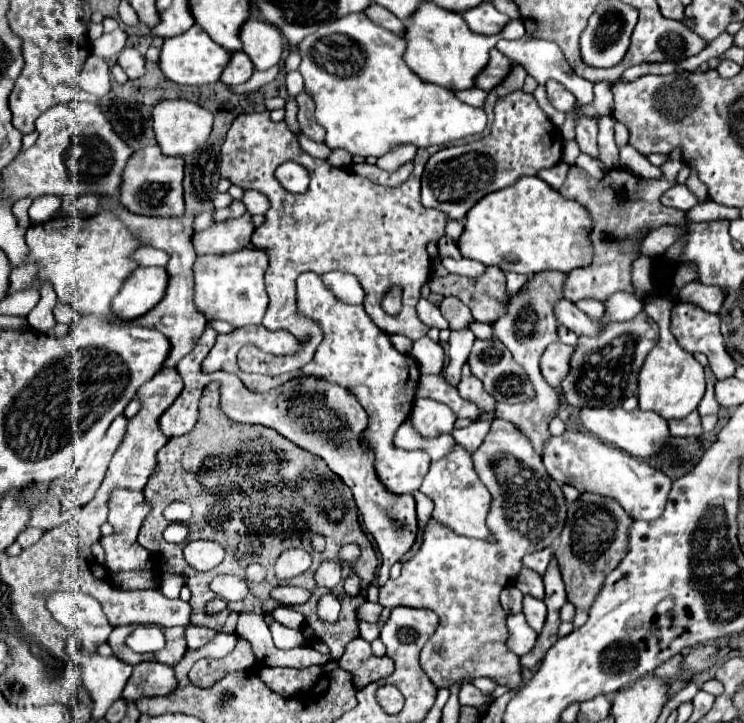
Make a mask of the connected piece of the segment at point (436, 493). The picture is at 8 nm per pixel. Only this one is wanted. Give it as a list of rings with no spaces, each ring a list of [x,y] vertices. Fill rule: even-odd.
[[[456,446],[446,458],[432,462],[430,472],[426,474],[419,490],[434,502],[432,517],[442,526],[468,538],[484,540],[490,536],[490,530],[486,526],[486,516],[490,512],[492,494],[486,490],[478,474],[474,472],[472,454],[462,450],[462,446]]]

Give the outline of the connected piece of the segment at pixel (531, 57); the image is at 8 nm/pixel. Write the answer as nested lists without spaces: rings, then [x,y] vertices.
[[[520,38],[520,40],[500,40],[498,44],[496,44],[496,48],[502,52],[502,54],[506,54],[510,60],[514,60],[514,62],[518,62],[518,64],[522,64],[522,68],[538,82],[538,87],[534,91],[533,96],[538,102],[540,108],[547,114],[550,120],[556,126],[561,126],[564,121],[561,120],[561,113],[557,113],[557,110],[553,108],[549,103],[545,103],[545,101],[541,101],[541,86],[545,85],[546,80],[556,80],[556,82],[560,82],[564,88],[568,88],[574,96],[576,96],[576,100],[578,102],[582,102],[582,104],[586,104],[586,102],[590,102],[592,100],[592,90],[590,90],[590,82],[588,80],[584,80],[584,78],[580,78],[578,74],[574,74],[574,70],[568,66],[568,62],[566,62],[566,58],[562,58],[562,52],[558,50],[558,46],[554,46],[554,42],[546,42],[546,40],[532,40],[532,38]]]

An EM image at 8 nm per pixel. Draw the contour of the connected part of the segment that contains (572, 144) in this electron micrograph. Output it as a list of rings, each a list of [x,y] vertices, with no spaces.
[[[566,140],[564,142],[564,156],[562,156],[562,160],[568,162],[568,164],[574,164],[576,158],[578,158],[578,144],[576,144],[576,140]]]

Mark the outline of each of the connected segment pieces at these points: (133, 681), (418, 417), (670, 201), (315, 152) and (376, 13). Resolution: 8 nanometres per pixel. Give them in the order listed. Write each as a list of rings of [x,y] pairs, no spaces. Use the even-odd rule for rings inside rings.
[[[138,662],[124,688],[124,698],[132,702],[142,696],[170,694],[170,690],[174,688],[176,688],[176,678],[172,666],[160,662]]]
[[[416,398],[410,414],[410,422],[414,430],[426,438],[450,434],[454,420],[456,416],[446,404],[440,404],[428,398]]]
[[[676,184],[676,186],[668,188],[668,190],[662,194],[660,202],[662,202],[664,206],[672,206],[672,208],[678,208],[678,210],[690,210],[692,206],[698,204],[698,198],[696,198],[694,194],[690,194],[684,184]]]
[[[299,133],[297,139],[302,150],[315,158],[326,159],[328,154],[332,152],[332,149],[328,148],[324,143],[314,142],[303,133]]]
[[[372,4],[372,6],[370,6],[368,10],[364,10],[364,12],[366,12],[366,16],[368,16],[374,24],[378,24],[378,26],[382,26],[382,28],[386,28],[386,30],[392,30],[392,32],[396,32],[396,34],[402,34],[404,22],[398,20],[390,10],[386,10],[386,8],[378,6],[378,4]]]

